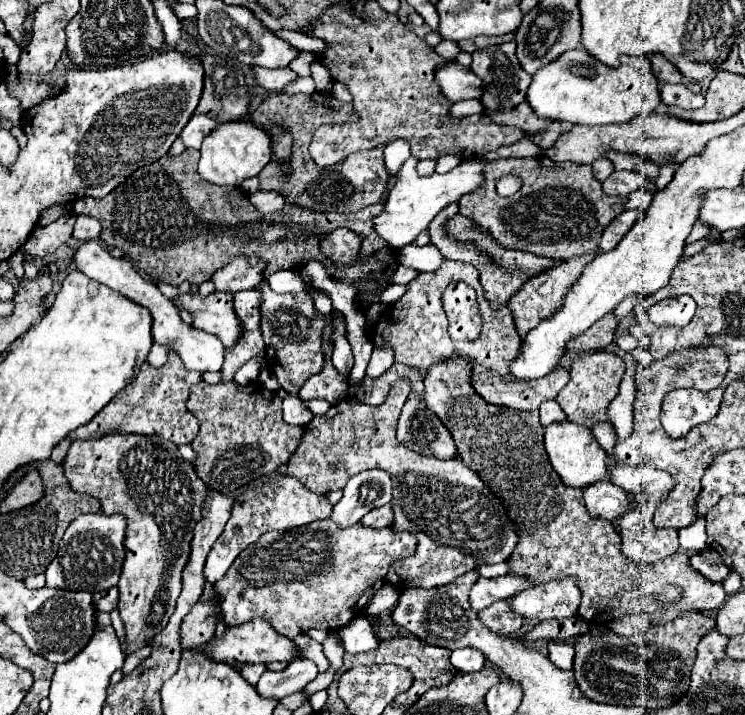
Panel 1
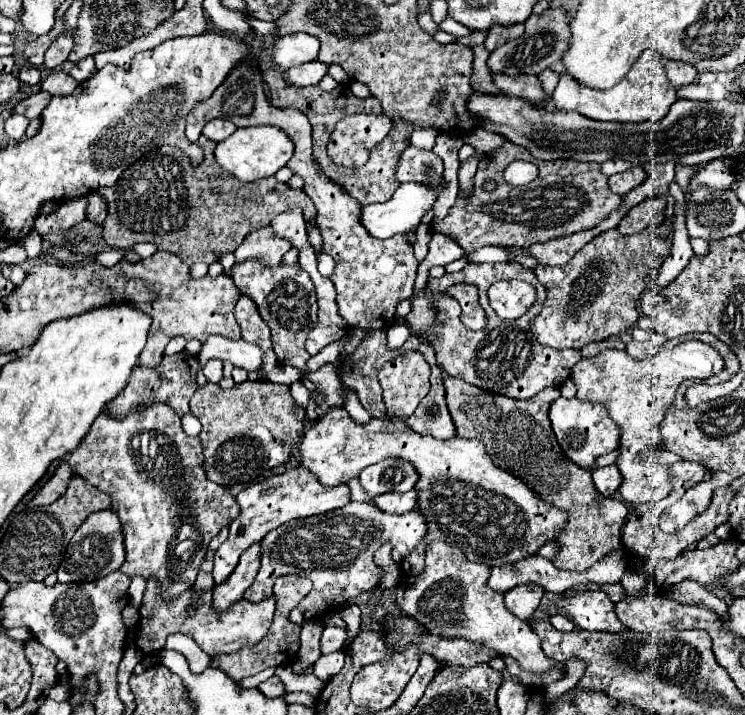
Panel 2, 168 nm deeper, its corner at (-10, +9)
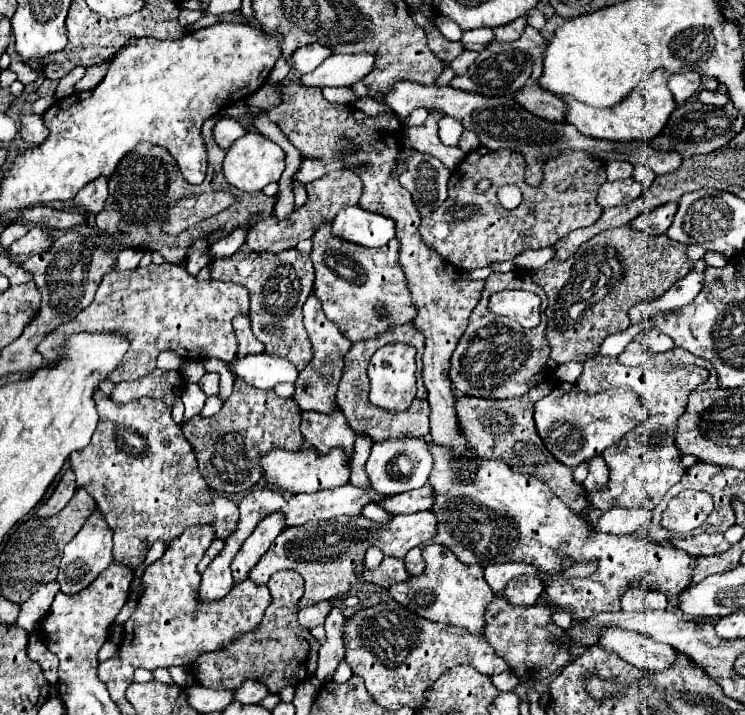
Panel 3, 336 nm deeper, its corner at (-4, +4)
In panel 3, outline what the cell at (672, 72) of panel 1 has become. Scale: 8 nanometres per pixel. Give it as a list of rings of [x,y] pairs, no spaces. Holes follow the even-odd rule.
[[[697,72],[669,76],[669,90],[679,106],[685,104],[685,100],[689,100],[691,96],[695,96],[699,92],[699,88],[701,88],[701,76]]]

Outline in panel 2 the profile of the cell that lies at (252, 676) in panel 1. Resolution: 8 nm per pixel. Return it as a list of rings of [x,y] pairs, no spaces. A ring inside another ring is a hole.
[[[279,665],[275,669],[275,674],[281,677],[285,691],[305,691],[305,693],[317,697],[325,687],[325,683],[321,679],[317,679],[315,675],[293,675],[289,665]]]

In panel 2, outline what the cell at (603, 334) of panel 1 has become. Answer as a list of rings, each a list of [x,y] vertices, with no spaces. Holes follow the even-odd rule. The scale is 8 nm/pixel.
[[[609,229],[589,241],[563,267],[539,265],[535,275],[547,289],[547,301],[539,317],[531,321],[537,341],[551,349],[581,349],[591,341],[611,339],[631,329],[639,319],[637,299],[659,277],[671,245],[671,237],[653,231],[619,235],[617,229]]]

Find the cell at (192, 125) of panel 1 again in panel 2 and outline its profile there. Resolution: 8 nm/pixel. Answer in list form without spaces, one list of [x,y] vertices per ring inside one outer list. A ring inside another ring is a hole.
[[[213,119],[211,123],[207,123],[207,125],[203,127],[203,135],[205,135],[207,139],[219,143],[219,141],[227,139],[235,129],[237,129],[237,127],[235,127],[229,119]]]

